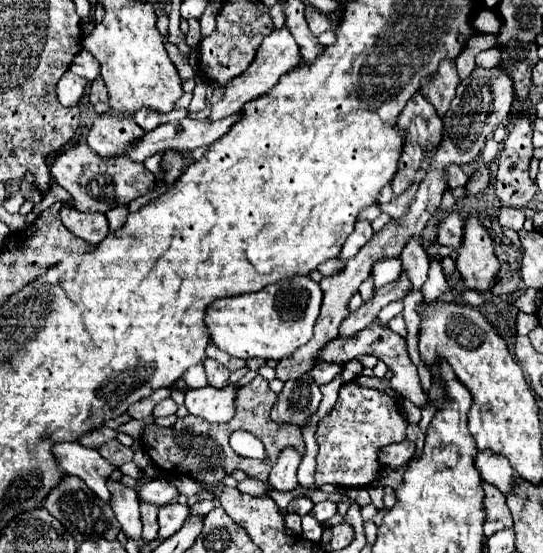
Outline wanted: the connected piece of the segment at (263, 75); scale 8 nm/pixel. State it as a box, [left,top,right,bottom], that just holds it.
[210,25,302,119]

